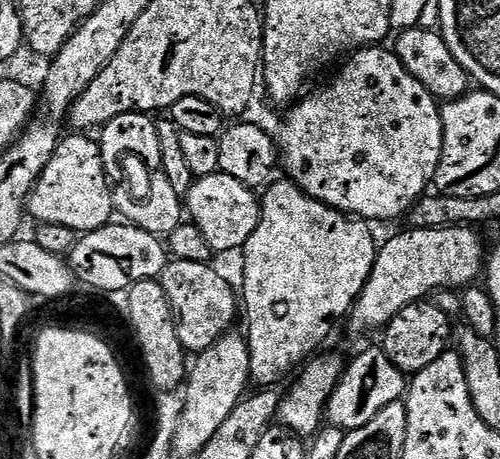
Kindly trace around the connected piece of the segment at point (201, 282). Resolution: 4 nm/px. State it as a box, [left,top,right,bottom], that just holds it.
[159,258,238,354]

